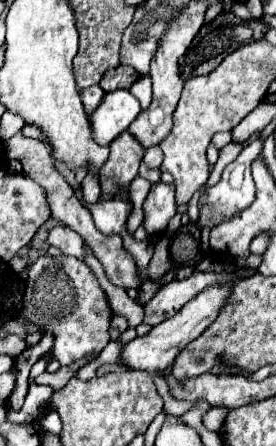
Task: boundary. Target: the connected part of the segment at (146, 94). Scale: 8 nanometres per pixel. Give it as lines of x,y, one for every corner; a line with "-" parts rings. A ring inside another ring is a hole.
145,74
137,84
131,86
131,94
141,102
141,110
147,110
151,104
151,78

